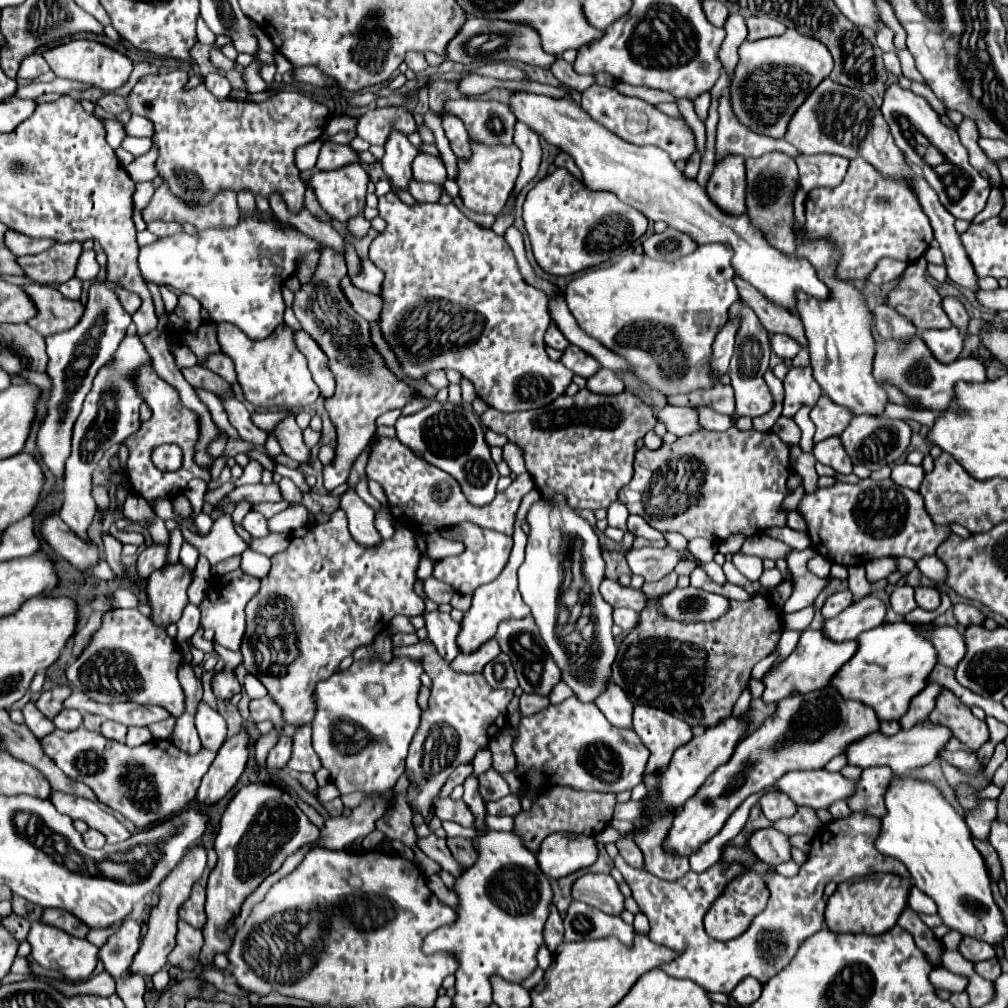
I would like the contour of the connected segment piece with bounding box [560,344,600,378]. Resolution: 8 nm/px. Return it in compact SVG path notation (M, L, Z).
M568 346L562 354L562 360L560 360L568 370L572 370L574 374L582 376L582 378L590 378L592 374L596 374L596 370L600 368L600 364L590 356L586 354L584 350L580 350L578 346Z

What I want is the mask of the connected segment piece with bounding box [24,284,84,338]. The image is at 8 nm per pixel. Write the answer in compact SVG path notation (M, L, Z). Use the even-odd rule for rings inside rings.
M38 284L24 286L24 290L38 308L38 316L30 320L30 326L44 338L74 328L78 318L84 314L84 306L80 302L66 300L58 290Z

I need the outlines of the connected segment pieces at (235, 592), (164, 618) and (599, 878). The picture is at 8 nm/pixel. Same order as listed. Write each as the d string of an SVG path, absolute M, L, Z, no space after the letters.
M240 568L234 570L234 572L228 572L226 574L226 582L224 580L218 580L218 586L216 582L212 580L210 582L210 588L206 590L206 596L204 600L200 602L200 626L206 630L206 628L212 628L216 632L214 636L214 642L224 646L224 648L230 648L230 650L240 650L240 644L242 644L242 638L244 638L244 632L246 632L246 614L244 614L244 608L246 604L254 598L254 594L258 594L260 590L260 580L242 572Z
M166 564L150 574L146 594L152 608L150 618L156 626L168 628L180 620L182 610L188 604L186 588L190 580L192 574L182 564Z
M586 874L580 876L572 886L574 900L580 900L606 914L620 916L624 908L624 896L610 874Z

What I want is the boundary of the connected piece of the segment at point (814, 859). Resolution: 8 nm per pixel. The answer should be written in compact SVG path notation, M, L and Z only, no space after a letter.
M852 814L848 818L826 824L820 830L824 834L814 836L812 850L808 854L808 860L800 866L800 872L794 878L784 878L780 874L770 876L770 900L766 910L752 920L750 928L742 936L728 942L710 938L704 932L702 918L722 894L730 878L742 874L742 864L732 864L728 870L722 870L718 862L706 872L690 872L678 882L666 882L644 870L636 870L628 866L622 856L614 858L614 866L622 872L626 884L632 888L632 898L650 920L652 930L648 938L654 944L678 952L678 958L662 964L660 968L672 978L690 978L708 992L730 994L744 976L754 976L760 982L766 982L770 976L778 974L778 970L782 970L786 962L790 962L790 958L796 954L798 944L824 928L824 886L828 882L839 884L856 878L856 874L858 878L862 878L866 874L878 872L896 874L910 880L910 872L906 870L906 866L902 866L902 862L876 850L874 842L880 836L880 828L882 822L868 814Z

